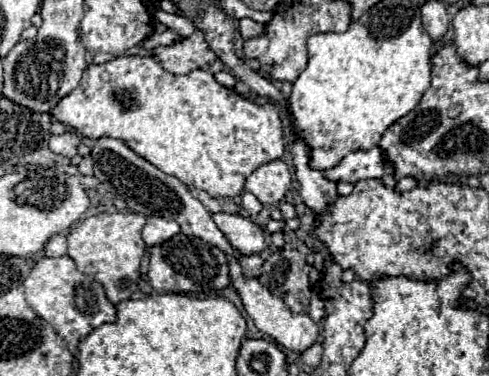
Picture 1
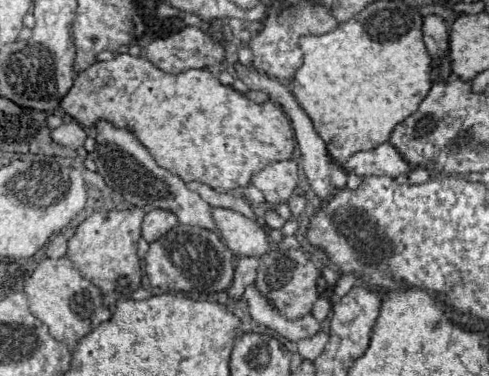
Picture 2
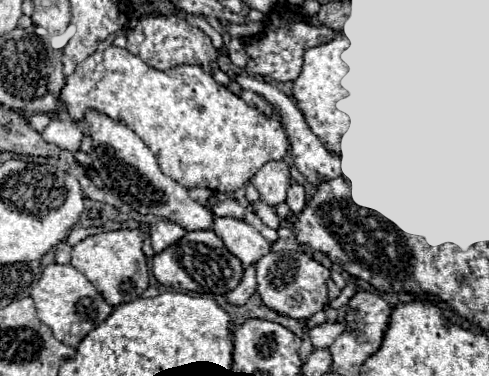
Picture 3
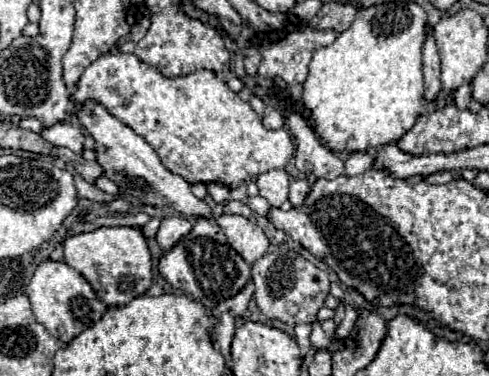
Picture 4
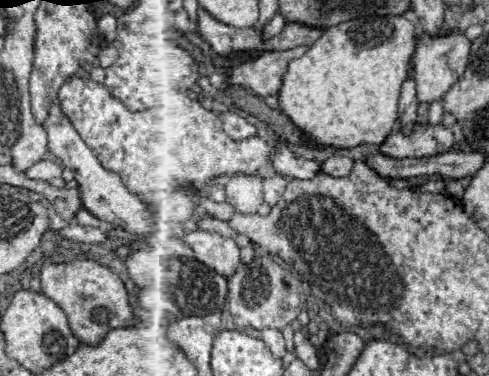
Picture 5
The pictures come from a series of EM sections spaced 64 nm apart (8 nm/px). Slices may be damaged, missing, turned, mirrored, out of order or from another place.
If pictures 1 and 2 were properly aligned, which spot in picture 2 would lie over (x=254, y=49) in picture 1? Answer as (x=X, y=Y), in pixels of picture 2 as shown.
(x=246, y=45)

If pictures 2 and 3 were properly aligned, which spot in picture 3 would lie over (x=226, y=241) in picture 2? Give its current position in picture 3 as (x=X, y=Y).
(x=229, y=247)

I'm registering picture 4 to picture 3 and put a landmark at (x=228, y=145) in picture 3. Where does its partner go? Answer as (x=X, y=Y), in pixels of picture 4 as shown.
(x=233, y=150)

